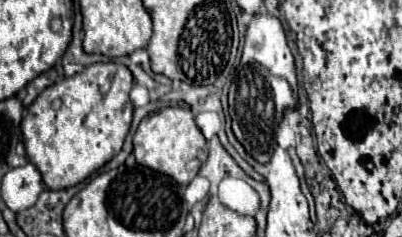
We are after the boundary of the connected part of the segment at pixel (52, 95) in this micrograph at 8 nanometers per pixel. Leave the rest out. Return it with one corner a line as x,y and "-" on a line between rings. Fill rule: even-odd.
95,63
85,67
75,77
67,77
51,87
47,87
29,107
21,121
23,145
27,159
37,165
43,183
47,189
67,189
91,173
101,169
107,161
111,161
123,147
123,141
131,127
133,105
129,99
129,91
133,87
133,75
125,65
119,63

